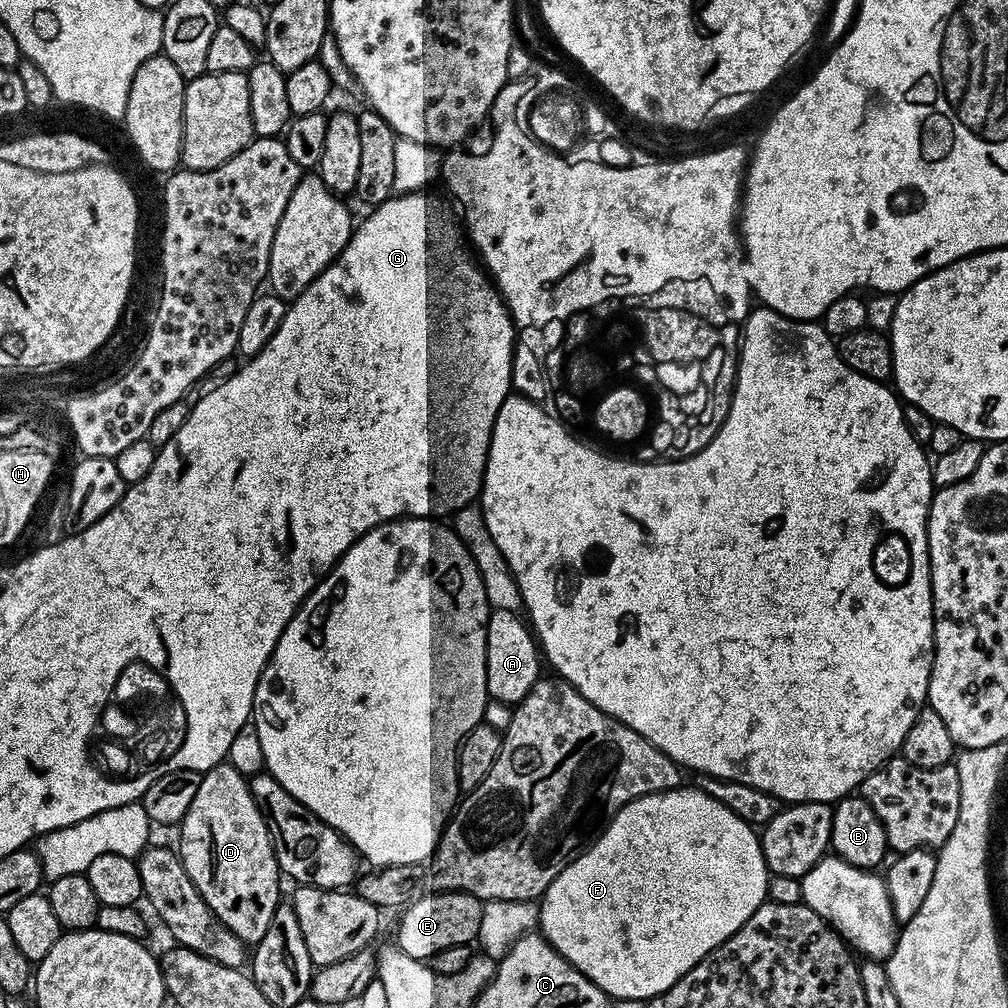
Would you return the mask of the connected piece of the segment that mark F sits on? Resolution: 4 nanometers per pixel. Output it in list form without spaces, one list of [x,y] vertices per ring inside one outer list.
[[[695,786],[668,788],[665,792],[639,796],[636,800],[622,805],[601,832],[600,837],[593,844],[589,844],[585,852],[569,860],[567,866],[554,878],[554,882],[550,882],[550,886],[539,901],[538,928],[551,948],[558,950],[558,954],[569,960],[583,976],[594,981],[609,998],[616,1000],[634,998],[647,1002],[665,992],[670,986],[674,986],[674,982],[678,982],[678,978],[682,978],[686,970],[690,970],[703,956],[710,954],[722,942],[726,942],[726,938],[730,938],[730,934],[734,934],[734,930],[738,930],[738,926],[742,926],[742,922],[746,922],[746,918],[750,918],[750,914],[754,914],[754,910],[758,910],[758,906],[765,903],[769,875],[760,849],[760,838],[753,825],[738,818],[738,814],[726,810],[722,802],[710,798],[710,794],[706,794],[701,788]]]

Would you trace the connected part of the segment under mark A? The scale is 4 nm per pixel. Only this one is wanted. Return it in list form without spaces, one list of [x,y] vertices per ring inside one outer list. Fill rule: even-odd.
[[[508,606],[489,611],[486,626],[486,686],[491,699],[515,706],[526,698],[526,694],[530,694],[537,680],[541,679],[542,653],[533,629],[512,612],[515,611]]]

